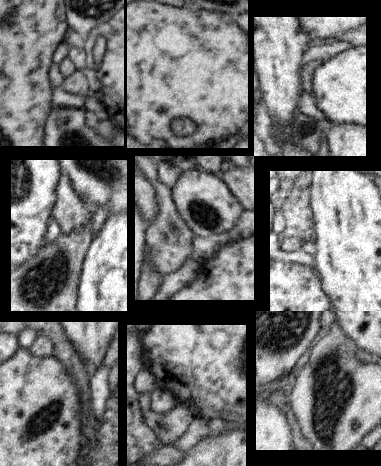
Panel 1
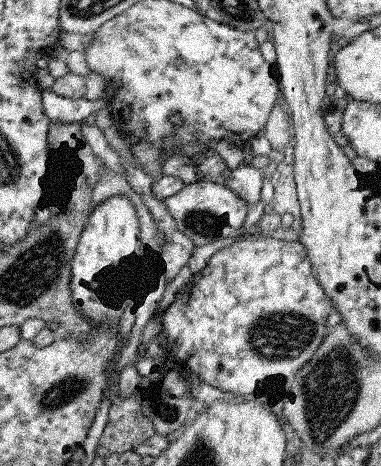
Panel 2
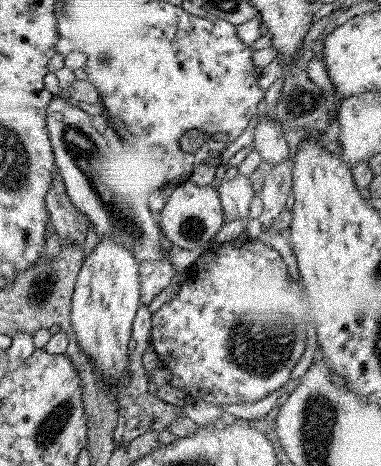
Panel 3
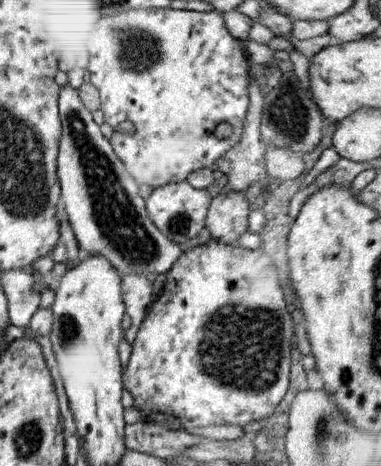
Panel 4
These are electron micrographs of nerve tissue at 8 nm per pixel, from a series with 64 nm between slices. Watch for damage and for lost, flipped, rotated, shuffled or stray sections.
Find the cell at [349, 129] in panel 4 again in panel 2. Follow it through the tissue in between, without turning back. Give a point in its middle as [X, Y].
[373, 132]

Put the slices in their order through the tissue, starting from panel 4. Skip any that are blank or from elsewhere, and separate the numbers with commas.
4, 3, 1, 2

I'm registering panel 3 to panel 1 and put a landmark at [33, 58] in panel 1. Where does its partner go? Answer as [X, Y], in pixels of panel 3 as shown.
[20, 66]

